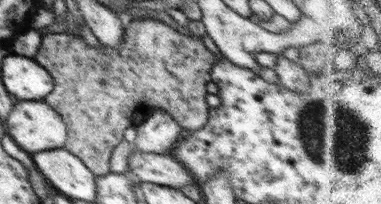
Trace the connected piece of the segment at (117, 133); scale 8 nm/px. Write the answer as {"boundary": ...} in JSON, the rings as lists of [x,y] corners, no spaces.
{"boundary":[[[156,17],[125,22],[119,48],[94,49],[75,35],[48,33],[41,38],[39,51],[33,58],[54,79],[53,90],[44,101],[56,111],[62,111],[60,115],[68,132],[65,148],[79,157],[95,177],[110,173],[111,153],[123,140],[124,131],[140,126],[144,118],[156,110],[165,110],[186,130],[198,130],[208,122],[206,84],[211,81],[211,69],[219,59],[206,49],[202,39],[188,37]]]}

